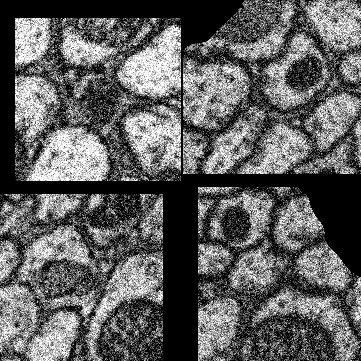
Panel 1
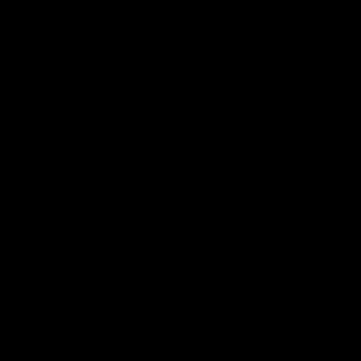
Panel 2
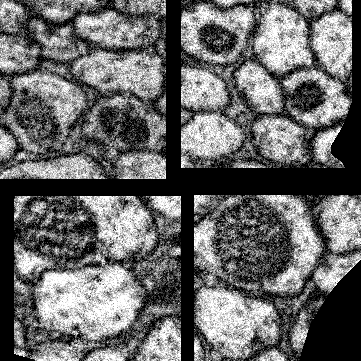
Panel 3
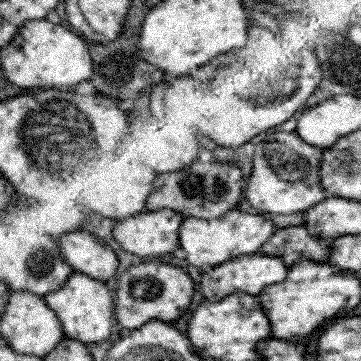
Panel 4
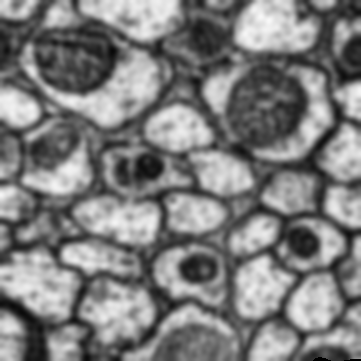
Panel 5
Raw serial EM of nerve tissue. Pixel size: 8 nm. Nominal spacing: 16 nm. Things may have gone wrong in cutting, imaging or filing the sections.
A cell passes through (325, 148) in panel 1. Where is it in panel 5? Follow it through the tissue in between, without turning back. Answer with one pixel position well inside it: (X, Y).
(188, 212)

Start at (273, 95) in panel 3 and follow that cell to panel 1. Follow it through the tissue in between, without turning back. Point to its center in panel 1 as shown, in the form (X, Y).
(205, 258)

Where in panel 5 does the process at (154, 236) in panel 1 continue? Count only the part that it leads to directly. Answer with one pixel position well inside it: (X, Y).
(178, 127)

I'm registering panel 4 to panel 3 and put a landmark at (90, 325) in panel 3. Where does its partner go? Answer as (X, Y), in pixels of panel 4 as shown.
(184, 5)

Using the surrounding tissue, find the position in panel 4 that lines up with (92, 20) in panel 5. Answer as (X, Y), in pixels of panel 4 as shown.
(230, 50)

